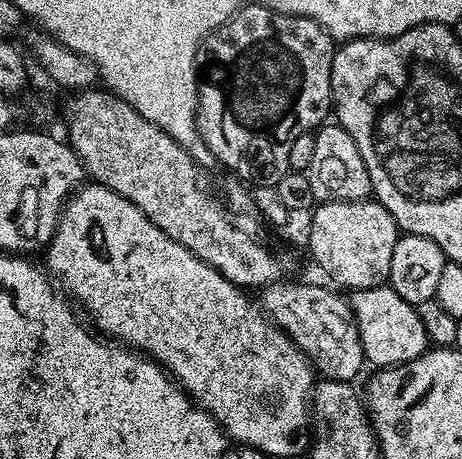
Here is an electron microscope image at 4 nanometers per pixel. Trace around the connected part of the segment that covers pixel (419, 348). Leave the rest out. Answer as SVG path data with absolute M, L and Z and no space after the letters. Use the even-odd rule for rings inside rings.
M386 284L366 290L354 290L351 294L351 305L370 367L398 366L415 360L430 349L431 343L423 328L423 320L419 320L416 305L403 300L403 296L399 296L399 292L395 292L392 286Z

